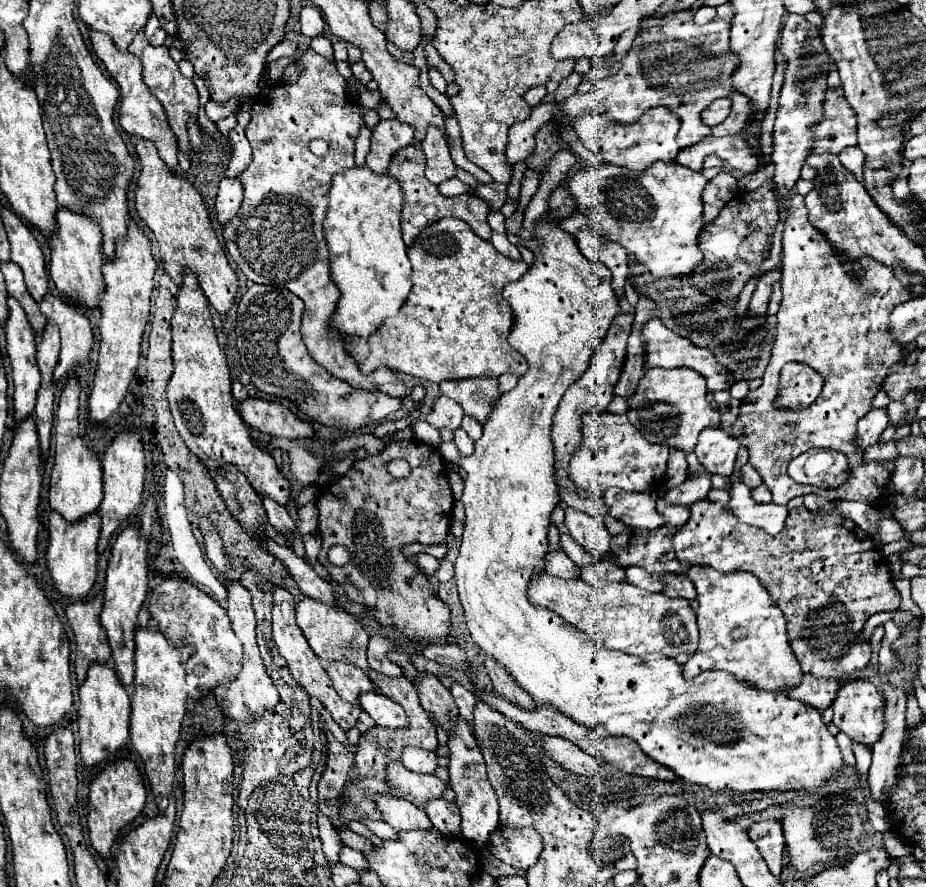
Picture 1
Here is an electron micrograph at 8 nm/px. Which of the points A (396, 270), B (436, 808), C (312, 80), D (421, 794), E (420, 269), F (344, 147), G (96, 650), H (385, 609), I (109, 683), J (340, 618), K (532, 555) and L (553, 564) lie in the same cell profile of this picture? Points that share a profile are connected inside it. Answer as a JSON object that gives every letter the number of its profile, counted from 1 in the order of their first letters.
{"A":1,"B":2,"C":3,"D":4,"E":5,"F":3,"G":6,"H":7,"I":8,"J":9,"K":10,"L":11}

